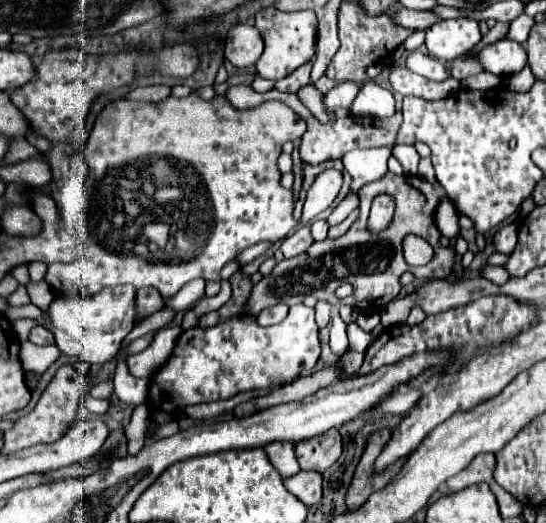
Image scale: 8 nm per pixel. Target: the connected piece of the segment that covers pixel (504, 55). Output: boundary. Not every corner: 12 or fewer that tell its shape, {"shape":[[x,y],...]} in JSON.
{"shape":[[500,38],[478,60],[484,70],[510,76],[526,66],[522,44]]}

